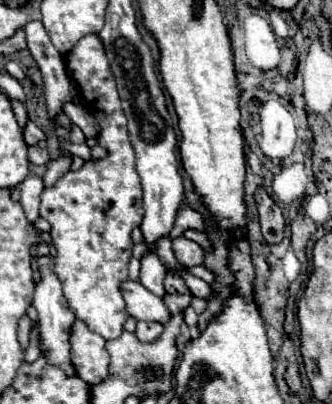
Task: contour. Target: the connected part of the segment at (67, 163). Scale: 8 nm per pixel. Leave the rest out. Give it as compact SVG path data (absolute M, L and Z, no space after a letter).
M61 153L55 161L51 161L51 163L47 165L45 175L43 175L45 185L53 185L59 177L63 177L63 175L71 169L71 161L73 161L71 153Z

